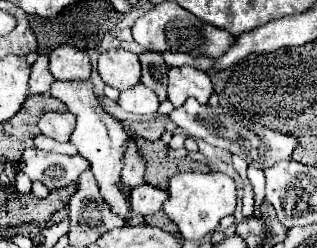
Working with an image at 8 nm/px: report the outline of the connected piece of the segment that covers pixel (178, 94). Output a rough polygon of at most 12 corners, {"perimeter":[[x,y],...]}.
{"perimeter":[[182,66],[168,72],[174,108],[188,98],[208,104],[212,82],[206,72]]}

